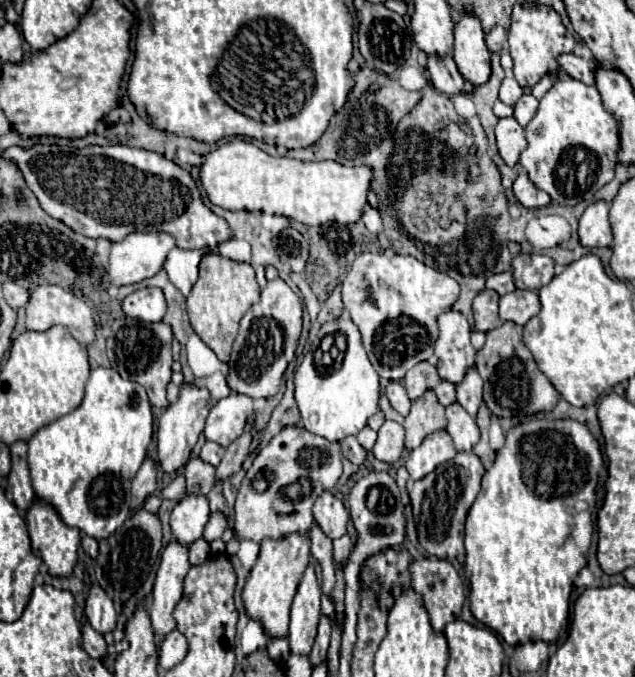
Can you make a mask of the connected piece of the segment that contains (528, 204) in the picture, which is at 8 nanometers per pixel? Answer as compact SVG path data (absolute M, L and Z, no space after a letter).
M521 172L521 174L519 174L519 178L517 178L515 184L513 184L513 192L515 192L515 198L517 198L525 208L541 208L541 206L547 206L547 204L551 202L549 194L547 194L545 190L537 188L537 186L529 180L527 172Z

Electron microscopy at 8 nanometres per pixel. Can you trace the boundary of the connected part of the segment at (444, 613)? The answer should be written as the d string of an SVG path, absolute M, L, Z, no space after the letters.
M429 558L415 560L411 564L411 588L421 594L423 604L425 604L429 618L431 618L431 626L437 632L443 632L445 624L449 624L451 620L457 620L461 616L465 592L463 592L461 578L449 560L429 560Z

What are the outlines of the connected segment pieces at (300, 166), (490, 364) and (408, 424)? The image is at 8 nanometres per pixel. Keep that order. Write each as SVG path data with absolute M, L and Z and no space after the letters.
M235 138L205 156L199 168L209 200L227 210L269 210L293 218L305 226L327 222L359 222L371 192L373 168L343 166L335 160L301 162L293 158L273 158L251 142Z
M503 322L499 328L487 334L485 346L475 356L475 366L485 382L485 404L495 416L525 418L535 412L549 412L561 398L547 376L537 368L537 362L529 348L521 340L523 326L515 322Z
M427 390L423 396L419 396L413 402L411 412L407 414L403 428L405 428L405 446L407 450L417 448L425 436L443 430L447 426L445 418L445 406L439 404L437 396L433 390Z

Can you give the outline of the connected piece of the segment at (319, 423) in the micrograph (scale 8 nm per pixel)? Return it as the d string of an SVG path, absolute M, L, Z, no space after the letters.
M347 316L339 318L335 322L337 322L335 330L329 328L329 334L333 336L333 346L327 352L321 350L321 346L317 346L303 358L303 362L295 370L295 400L301 410L305 428L317 436L327 438L327 440L343 440L345 436L357 434L359 430L363 430L367 426L369 416L373 416L379 410L377 402L379 402L379 394L381 394L379 392L379 376L367 358L367 352L363 348L361 334L359 334L357 326Z

